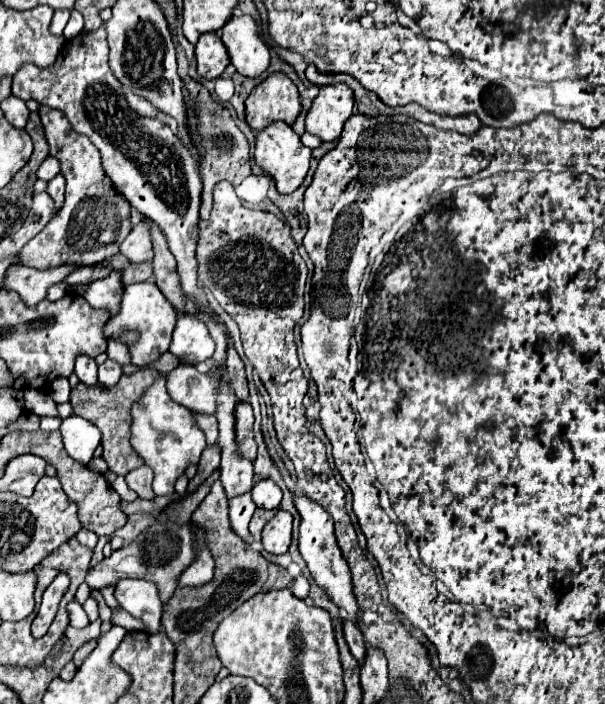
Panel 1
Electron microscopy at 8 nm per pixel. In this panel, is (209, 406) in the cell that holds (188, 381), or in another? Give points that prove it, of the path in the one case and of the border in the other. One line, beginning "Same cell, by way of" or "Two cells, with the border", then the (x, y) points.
Same cell, by way of (200, 394)

